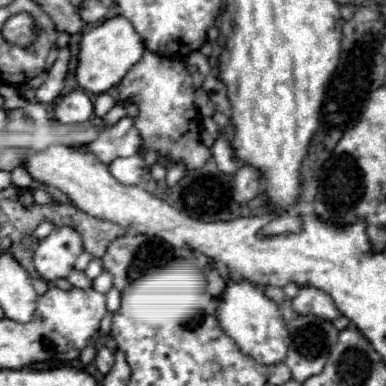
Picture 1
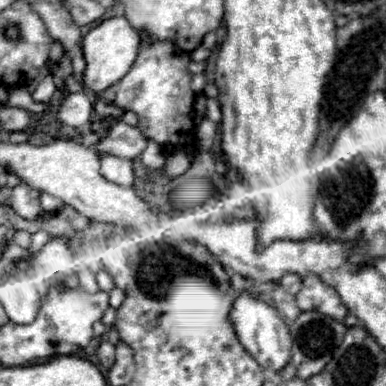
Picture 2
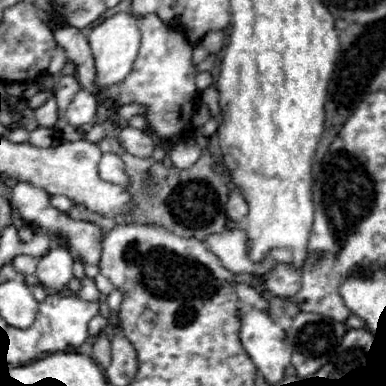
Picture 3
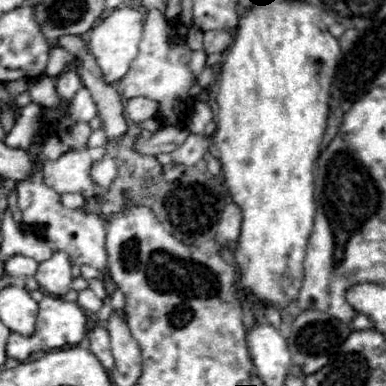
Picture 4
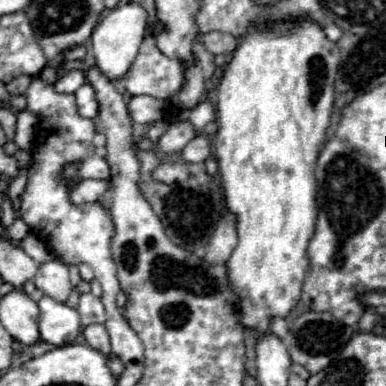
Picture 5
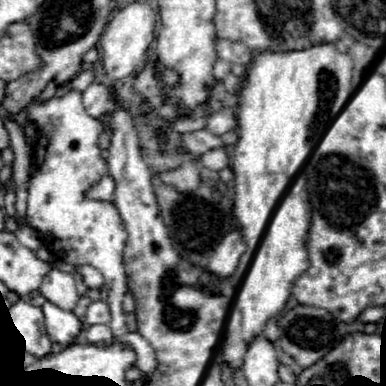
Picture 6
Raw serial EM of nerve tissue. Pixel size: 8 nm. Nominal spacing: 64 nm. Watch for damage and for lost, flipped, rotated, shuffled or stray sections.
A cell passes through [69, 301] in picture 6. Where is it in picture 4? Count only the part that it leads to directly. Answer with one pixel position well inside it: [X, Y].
[54, 276]

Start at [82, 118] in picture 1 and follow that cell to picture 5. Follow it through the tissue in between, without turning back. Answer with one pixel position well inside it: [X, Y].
[87, 102]

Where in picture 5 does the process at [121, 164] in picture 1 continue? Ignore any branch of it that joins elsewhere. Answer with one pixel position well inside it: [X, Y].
[83, 233]

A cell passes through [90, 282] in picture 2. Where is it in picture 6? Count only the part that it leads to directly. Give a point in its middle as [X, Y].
[99, 313]

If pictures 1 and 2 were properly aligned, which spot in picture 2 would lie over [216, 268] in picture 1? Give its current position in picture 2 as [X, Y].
[219, 267]

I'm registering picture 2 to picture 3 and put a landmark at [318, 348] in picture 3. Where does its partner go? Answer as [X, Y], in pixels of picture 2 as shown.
[321, 347]

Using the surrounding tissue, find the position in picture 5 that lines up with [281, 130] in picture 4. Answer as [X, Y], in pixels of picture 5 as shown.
[281, 130]

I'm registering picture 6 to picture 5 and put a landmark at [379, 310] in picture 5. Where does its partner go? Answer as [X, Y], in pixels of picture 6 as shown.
[371, 306]

